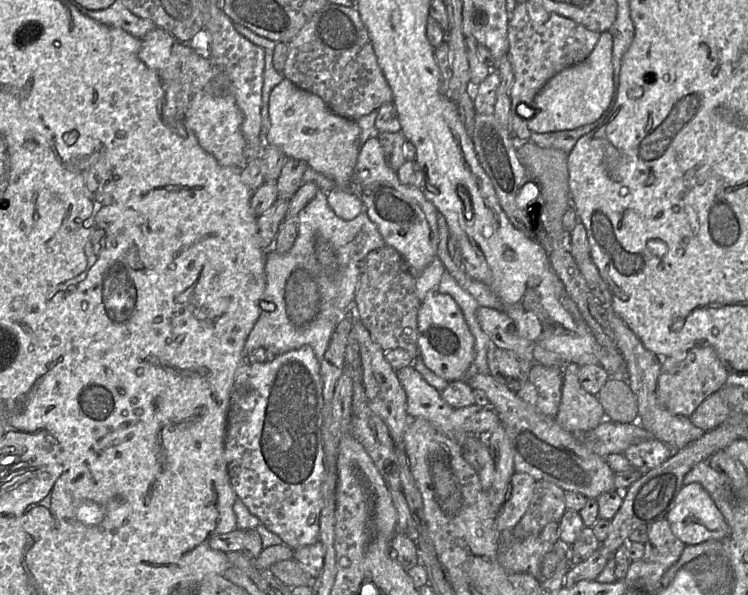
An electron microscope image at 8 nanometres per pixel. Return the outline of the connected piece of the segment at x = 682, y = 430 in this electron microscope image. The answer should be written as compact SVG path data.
M612 302L611 308L606 309L606 317L614 333L619 352L621 353L627 367L627 383L637 398L637 423L647 430L654 439L664 442L673 450L679 450L698 440L704 432L700 428L696 427L689 417L680 414L672 414L658 402L657 386L661 368L660 357L644 347L639 338L614 312Z

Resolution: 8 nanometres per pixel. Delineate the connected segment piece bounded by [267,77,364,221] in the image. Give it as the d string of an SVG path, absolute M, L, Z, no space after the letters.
M284 77L271 91L269 119L269 145L280 148L289 158L305 161L309 168L334 181L336 186L326 196L336 216L349 221L364 211L361 199L347 190L361 147L361 130L355 121L337 115L318 95L298 88Z

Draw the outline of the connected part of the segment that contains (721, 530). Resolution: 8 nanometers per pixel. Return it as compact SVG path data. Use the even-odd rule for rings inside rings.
M690 483L681 487L665 519L668 521L673 534L685 545L721 539L726 537L730 531L722 513L699 483Z

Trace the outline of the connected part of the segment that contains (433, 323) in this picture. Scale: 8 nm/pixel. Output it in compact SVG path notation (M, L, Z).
M429 292L418 311L418 356L437 376L450 382L461 379L475 357L475 339L456 301L448 294Z

